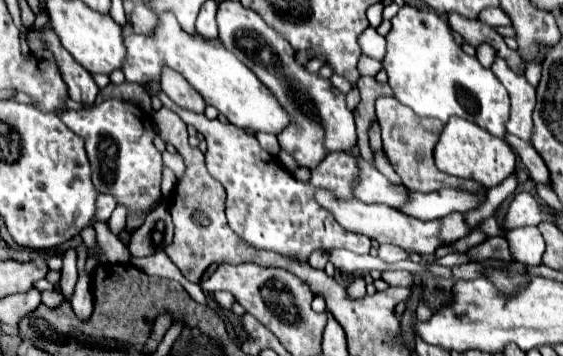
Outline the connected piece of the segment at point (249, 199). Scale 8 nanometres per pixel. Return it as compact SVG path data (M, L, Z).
M165 92L157 94L161 104L175 114L185 124L191 124L197 128L199 134L207 140L207 170L209 174L223 184L227 198L225 198L225 212L229 226L237 236L241 236L245 242L257 246L275 250L279 254L293 254L299 258L307 258L315 250L329 252L333 248L345 248L355 254L369 254L371 240L361 234L347 232L343 226L339 226L331 212L321 208L313 194L317 188L331 190L337 198L353 198L351 194L351 182L357 174L355 156L349 152L333 152L329 154L311 176L309 184L303 184L293 178L291 172L287 172L277 158L263 154L259 142L255 136L247 134L241 128L233 128L233 124L223 124L219 120L209 120L203 114L183 110L175 102L167 98Z

